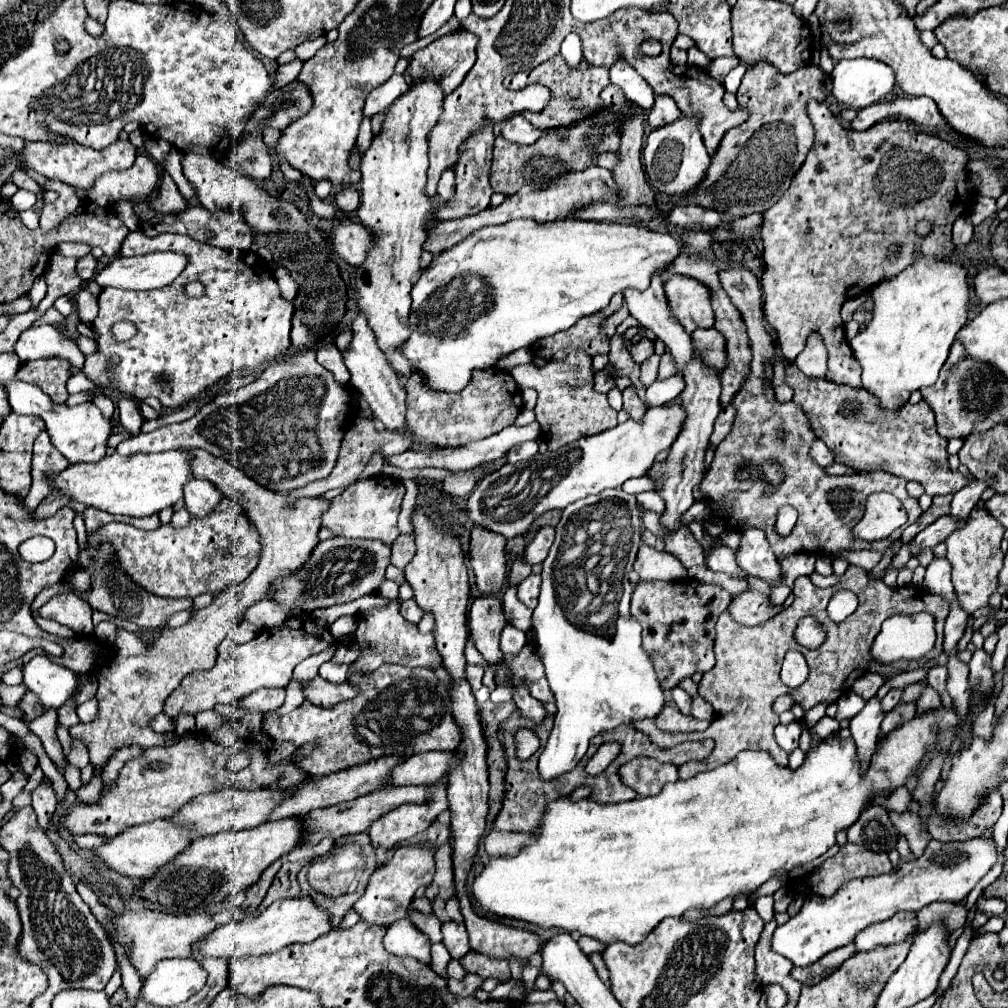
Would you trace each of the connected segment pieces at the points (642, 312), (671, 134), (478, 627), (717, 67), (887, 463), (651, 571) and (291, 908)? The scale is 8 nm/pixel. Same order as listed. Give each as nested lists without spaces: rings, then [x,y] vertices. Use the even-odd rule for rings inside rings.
[[[654,276],[652,284],[646,292],[628,290],[628,292],[624,292],[624,298],[626,298],[626,304],[628,304],[630,316],[634,316],[640,322],[640,326],[650,328],[668,346],[668,350],[674,358],[674,364],[676,364],[676,374],[682,376],[684,374],[684,364],[690,364],[690,360],[696,356],[696,352],[694,352],[690,334],[686,334],[684,328],[680,328],[680,324],[676,324],[676,320],[672,320],[672,308],[668,308],[668,298],[666,298],[666,292],[664,292],[662,278]]]
[[[680,116],[672,124],[664,124],[650,132],[644,148],[644,166],[648,184],[656,192],[664,192],[666,196],[682,196],[698,186],[708,168],[710,156],[702,142],[696,116]]]
[[[478,596],[474,598],[470,612],[468,612],[470,628],[472,628],[472,638],[478,648],[478,652],[486,658],[486,662],[492,666],[496,672],[496,684],[508,684],[506,682],[506,670],[498,666],[500,662],[500,632],[506,626],[504,612],[502,612],[502,602],[494,596]]]
[[[724,56],[724,58],[716,58],[716,60],[712,60],[712,62],[710,62],[710,66],[708,66],[708,74],[710,74],[714,80],[724,82],[726,74],[728,74],[730,70],[734,70],[738,64],[740,64],[740,60],[738,60],[736,56]]]
[[[786,366],[786,382],[794,390],[794,402],[806,412],[810,418],[814,434],[832,450],[836,462],[852,466],[856,472],[872,472],[872,470],[884,470],[894,476],[900,476],[904,480],[916,480],[924,486],[924,492],[930,496],[936,494],[954,494],[958,492],[968,478],[960,472],[952,472],[948,468],[948,454],[946,454],[946,440],[936,432],[936,420],[932,408],[922,400],[918,404],[906,402],[898,410],[886,410],[880,406],[878,398],[864,388],[852,388],[844,384],[836,384],[830,380],[816,380],[806,378],[796,366]]]
[[[646,544],[640,546],[634,570],[642,580],[664,580],[664,582],[680,582],[688,578],[688,570],[682,562],[670,552],[650,548]]]
[[[310,896],[286,898],[268,906],[260,916],[246,916],[240,922],[228,922],[216,928],[206,940],[198,942],[198,950],[192,954],[192,958],[200,960],[202,956],[224,956],[234,960],[248,952],[270,954],[288,944],[296,944],[296,942],[308,944],[320,938],[322,934],[328,934],[330,930],[332,930],[332,916],[328,916],[326,908],[318,908],[318,904]]]

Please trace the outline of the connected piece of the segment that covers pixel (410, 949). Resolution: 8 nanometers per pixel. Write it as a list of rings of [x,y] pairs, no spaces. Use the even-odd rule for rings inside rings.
[[[396,920],[396,924],[388,926],[384,936],[384,948],[394,956],[410,956],[424,964],[430,964],[430,940],[420,932],[412,922]]]

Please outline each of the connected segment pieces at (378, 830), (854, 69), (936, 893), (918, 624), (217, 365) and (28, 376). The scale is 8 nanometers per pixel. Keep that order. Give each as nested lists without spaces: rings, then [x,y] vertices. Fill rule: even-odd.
[[[438,780],[432,786],[432,794],[426,804],[402,804],[400,808],[378,818],[368,830],[370,842],[374,848],[394,850],[400,842],[426,830],[446,808],[446,784],[444,780]]]
[[[870,58],[840,60],[832,70],[832,96],[850,108],[876,104],[894,88],[890,66]]]
[[[972,838],[966,842],[936,842],[930,840],[924,854],[918,860],[904,862],[898,870],[882,876],[852,880],[844,884],[832,898],[806,898],[802,912],[778,926],[772,936],[772,950],[788,958],[794,966],[808,966],[840,946],[854,940],[856,932],[872,922],[882,922],[896,912],[918,912],[930,902],[962,902],[976,884],[998,862],[996,840]]]
[[[928,612],[898,614],[882,624],[872,644],[872,660],[892,664],[898,660],[920,660],[936,642],[936,622]]]
[[[134,230],[126,236],[122,242],[120,254],[122,256],[142,256],[150,252],[184,252],[188,256],[188,268],[168,286],[158,288],[152,292],[132,292],[132,290],[118,290],[118,288],[104,288],[98,296],[100,312],[96,320],[92,322],[98,340],[96,340],[96,352],[86,356],[84,362],[84,374],[96,388],[110,388],[118,390],[126,396],[132,396],[136,400],[144,398],[158,398],[164,408],[180,408],[188,402],[196,400],[204,390],[218,384],[224,378],[238,376],[246,370],[254,370],[262,366],[264,362],[270,364],[286,354],[286,348],[290,348],[290,320],[294,314],[292,302],[284,300],[278,288],[278,282],[274,280],[272,272],[264,264],[260,256],[254,252],[240,252],[240,250],[224,250],[224,248],[212,248],[208,244],[200,244],[198,240],[190,240],[188,236],[180,234],[160,234],[160,236],[144,236],[142,230]],[[190,280],[200,280],[206,286],[206,292],[202,298],[188,298],[182,292],[182,286]],[[118,320],[132,320],[138,328],[138,334],[130,342],[116,344],[110,340],[110,326]],[[106,356],[118,356],[120,362],[112,368],[106,366]]]
[[[48,358],[48,360],[30,360],[20,366],[18,378],[30,384],[38,384],[52,400],[54,404],[62,404],[68,398],[66,392],[66,380],[70,364],[62,358]]]

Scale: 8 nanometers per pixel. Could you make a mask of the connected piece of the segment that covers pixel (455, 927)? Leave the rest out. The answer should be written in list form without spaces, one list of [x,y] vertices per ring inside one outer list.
[[[448,920],[442,924],[442,934],[444,934],[444,946],[448,948],[452,958],[462,958],[468,950],[470,950],[470,942],[468,942],[468,934],[462,922],[454,922]]]

